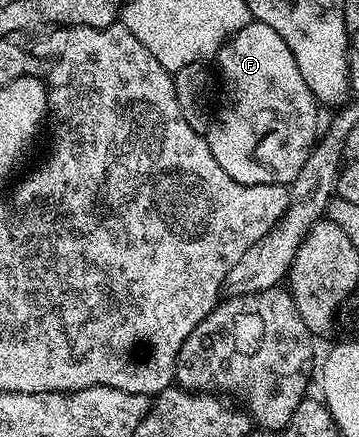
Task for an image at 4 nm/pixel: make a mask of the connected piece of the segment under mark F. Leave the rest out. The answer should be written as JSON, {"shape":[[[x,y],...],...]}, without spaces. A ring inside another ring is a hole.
{"shape":[[[249,22],[220,48],[217,63],[223,75],[223,105],[220,108],[218,105],[217,115],[205,134],[213,158],[217,158],[221,170],[225,170],[229,178],[242,184],[291,185],[315,146],[320,109],[315,95],[305,86],[305,78],[301,78],[301,70],[297,70],[289,46],[285,46],[281,34],[277,34],[273,26]]]}

